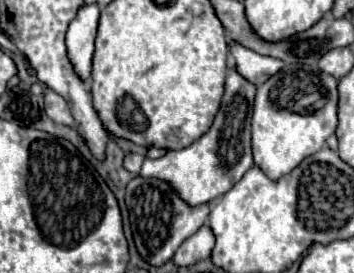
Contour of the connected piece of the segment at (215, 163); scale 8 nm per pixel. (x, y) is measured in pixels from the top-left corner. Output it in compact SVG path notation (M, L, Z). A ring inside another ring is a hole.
M235 64L229 66L227 82L225 82L225 96L209 132L183 150L169 150L157 160L145 158L139 174L165 178L167 182L173 182L173 186L181 190L181 198L185 198L185 202L189 202L191 206L197 206L197 202L211 202L217 196L225 194L225 190L229 190L233 182L241 180L245 170L253 166L251 116L253 116L255 90L257 86L245 80L237 72Z

